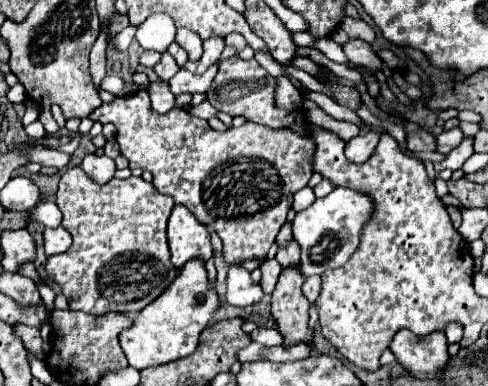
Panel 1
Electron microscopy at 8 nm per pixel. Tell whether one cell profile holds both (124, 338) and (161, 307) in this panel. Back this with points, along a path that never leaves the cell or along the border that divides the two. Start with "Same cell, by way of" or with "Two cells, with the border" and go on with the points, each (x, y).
Same cell, by way of (127, 334)

